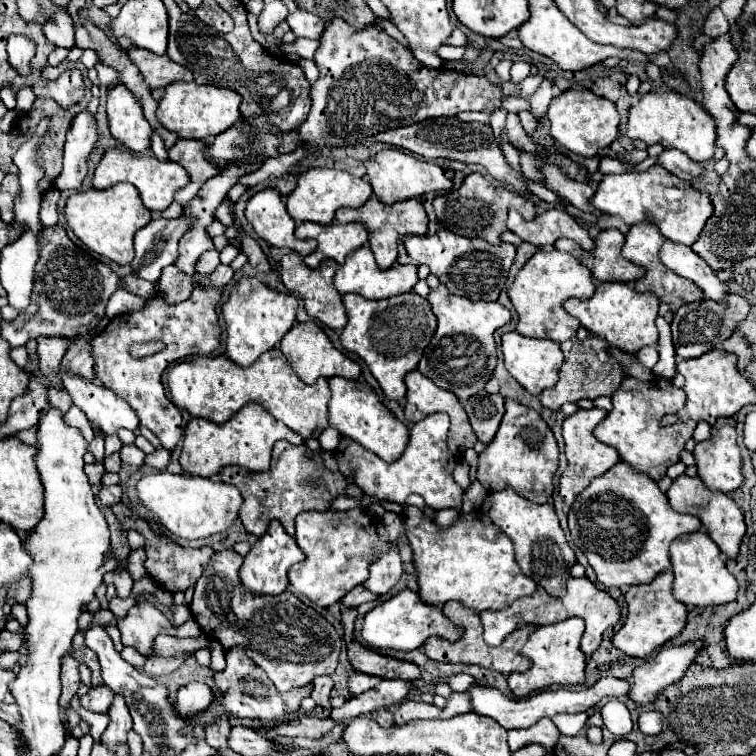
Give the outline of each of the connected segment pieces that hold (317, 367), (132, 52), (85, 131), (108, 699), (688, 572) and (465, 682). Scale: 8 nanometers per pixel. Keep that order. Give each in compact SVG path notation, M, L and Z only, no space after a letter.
M303 322L303 324L295 324L281 340L279 350L285 354L285 358L289 360L293 372L305 382L305 384L313 384L317 378L333 378L333 376L341 376L347 380L357 380L361 374L361 368L357 362L349 360L345 354L341 354L331 340L327 338L327 334L315 324L315 322Z
M129 48L129 60L139 68L143 82L149 86L149 90L155 88L165 88L171 82L191 82L193 74L181 66L169 60L165 54L157 56L153 52L145 52L141 48Z
M79 112L67 132L63 172L55 180L57 190L77 190L87 176L87 156L99 140L97 120L91 112Z
M101 686L101 688L91 688L85 696L81 696L81 706L89 712L99 712L99 714L107 714L111 702L113 702L113 692L109 692L109 688Z
M705 530L683 534L671 544L671 570L675 574L673 596L685 606L719 606L733 602L737 596L737 580L727 570L727 558L709 538Z
M457 674L457 676L451 676L451 678L439 678L439 680L447 682L451 686L451 690L455 690L455 692L463 692L465 688L471 688L475 684L475 680L467 674Z

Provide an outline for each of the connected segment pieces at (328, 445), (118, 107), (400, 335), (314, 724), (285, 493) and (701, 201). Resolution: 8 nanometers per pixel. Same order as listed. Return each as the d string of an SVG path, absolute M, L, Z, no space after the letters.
M327 428L327 430L323 430L323 434L319 436L319 442L321 442L321 446L323 446L325 450L333 452L333 450L337 448L337 444L339 444L339 438L341 438L341 434L339 434L335 428Z
M117 84L107 96L107 118L115 140L131 152L143 152L151 146L151 124L145 120L141 106L135 102L131 90Z
M415 292L385 298L385 300L365 300L363 296L343 296L343 304L347 308L347 326L343 328L339 340L341 346L349 352L355 352L363 358L377 378L383 394L389 400L403 400L405 398L405 374L415 370L423 350L427 348L431 336L435 334L435 314L427 298L421 298Z
M299 716L297 720L285 722L281 726L275 726L271 730L259 730L261 736L265 738L275 738L275 736L287 736L287 738L311 738L311 740L321 740L327 736L337 722L331 718L311 718L311 716Z
M281 440L273 448L271 468L267 472L249 472L241 466L225 466L219 472L219 478L225 484L233 484L239 488L243 496L243 506L239 510L239 518L245 530L257 538L267 532L271 520L279 520L289 536L295 536L295 516L305 510L323 512L329 508L329 502L345 492L347 480L339 472L329 472L323 466L321 456L313 454L305 444L293 446L287 440Z
M657 164L639 174L603 176L595 196L591 198L591 206L601 214L617 216L629 226L641 220L655 220L667 240L685 246L693 246L697 242L705 222L713 216L713 204L707 194L695 190L689 182L665 172L665 168Z

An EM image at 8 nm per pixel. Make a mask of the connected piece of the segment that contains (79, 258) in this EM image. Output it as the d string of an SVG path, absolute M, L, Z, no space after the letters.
M55 224L51 228L41 230L41 258L37 262L37 272L35 272L35 286L33 286L33 304L29 306L29 312L25 316L17 316L13 322L1 322L1 338L7 340L11 346L25 346L27 340L37 338L39 334L45 336L63 336L63 338L73 338L79 334L89 332L91 328L97 326L97 322L105 316L105 306L111 294L117 290L119 278L117 274L85 250L77 248L69 236L65 234L65 228L61 224Z

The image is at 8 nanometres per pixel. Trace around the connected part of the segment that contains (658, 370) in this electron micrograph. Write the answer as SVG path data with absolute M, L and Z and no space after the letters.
M659 316L655 320L657 330L659 330L659 342L657 342L657 350L659 350L659 362L653 366L653 374L659 378L667 378L671 380L677 372L677 360L675 360L675 346L671 340L671 322L663 316Z

